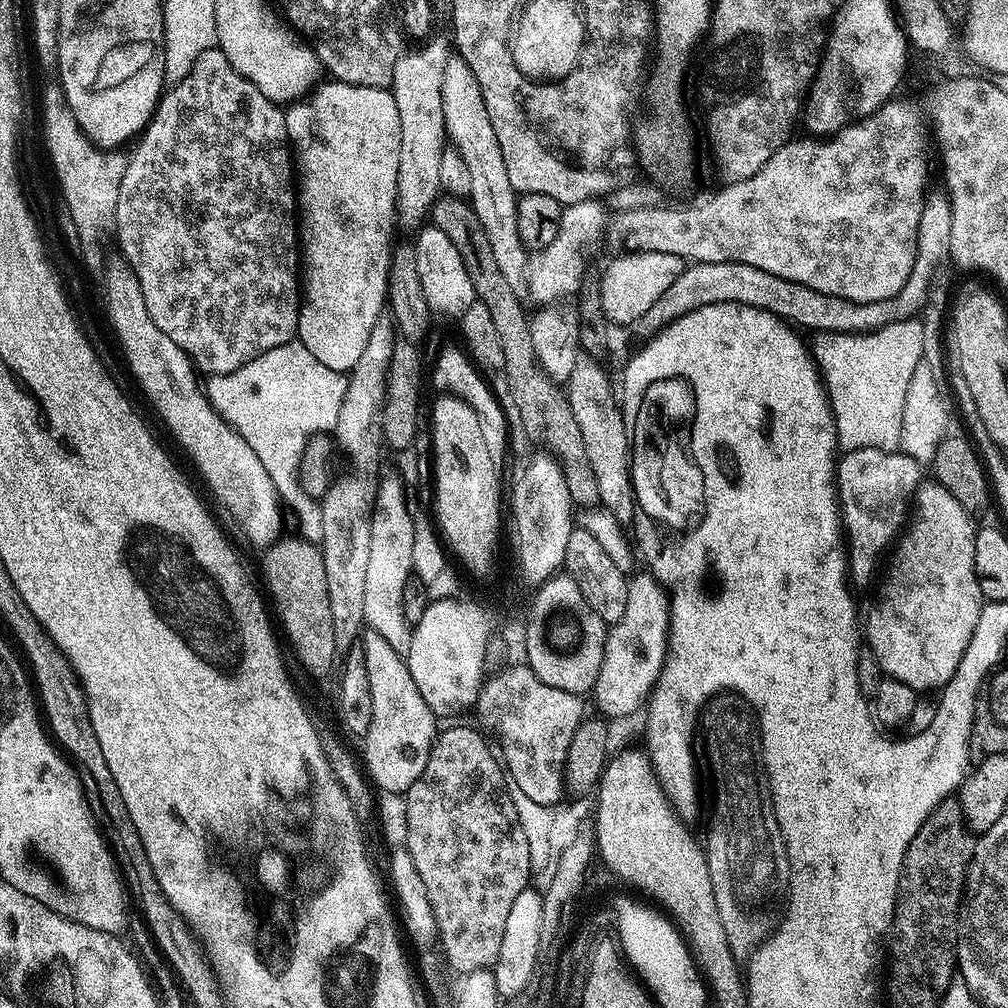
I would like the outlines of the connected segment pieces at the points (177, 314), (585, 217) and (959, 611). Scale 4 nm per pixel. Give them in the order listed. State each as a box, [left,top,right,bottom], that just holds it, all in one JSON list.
[[114,47,302,376],[522,199,606,306],[866,483,982,694]]

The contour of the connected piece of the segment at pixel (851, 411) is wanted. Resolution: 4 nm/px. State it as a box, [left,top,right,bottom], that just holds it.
[814,320,924,452]

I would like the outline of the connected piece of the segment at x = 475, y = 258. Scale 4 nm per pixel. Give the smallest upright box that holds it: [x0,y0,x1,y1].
[430,195,594,494]

